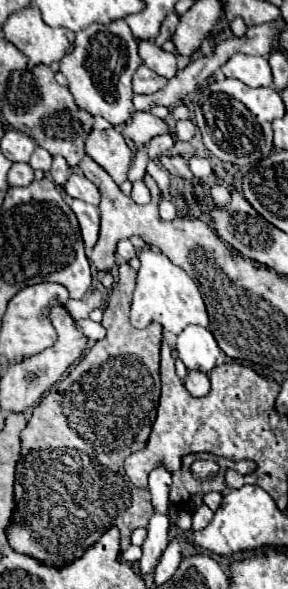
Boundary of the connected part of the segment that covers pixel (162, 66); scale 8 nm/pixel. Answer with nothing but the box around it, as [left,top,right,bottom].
[138,42,178,80]

